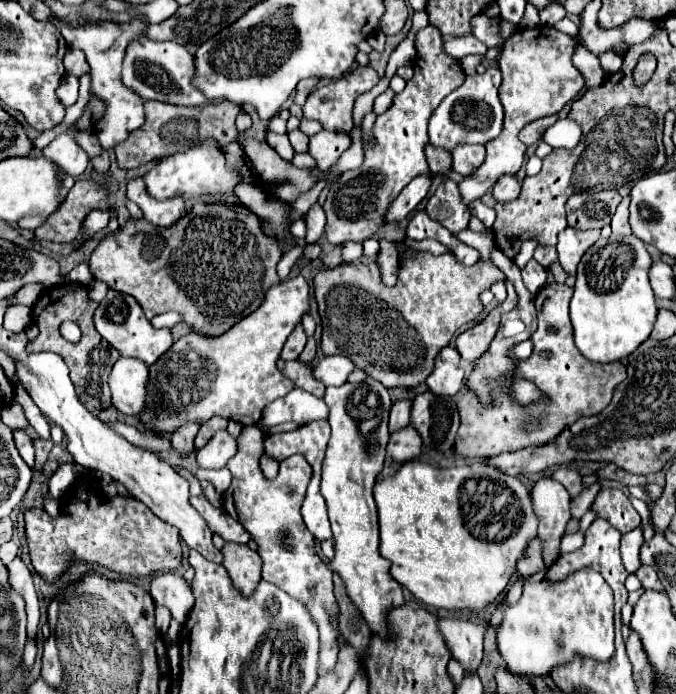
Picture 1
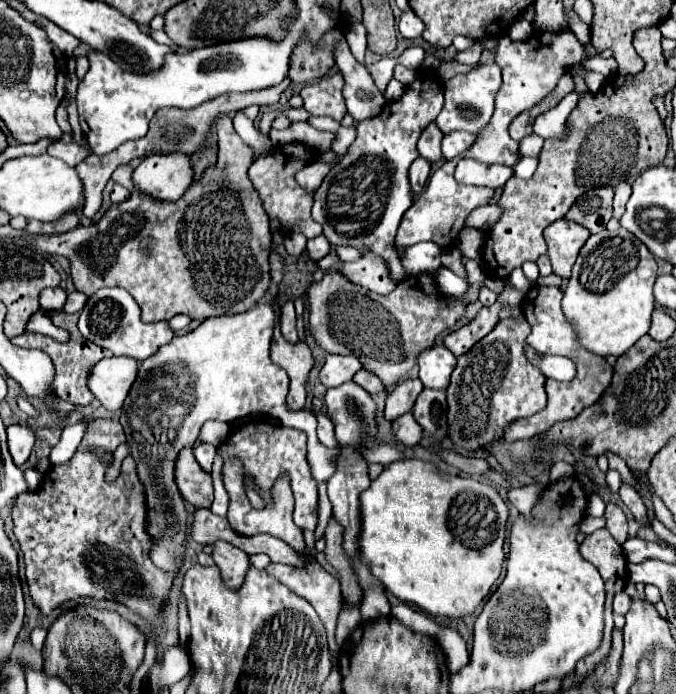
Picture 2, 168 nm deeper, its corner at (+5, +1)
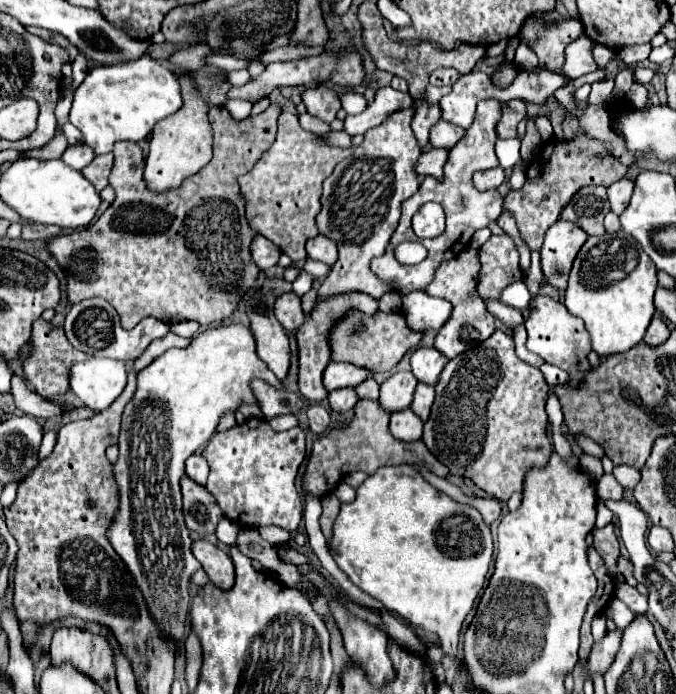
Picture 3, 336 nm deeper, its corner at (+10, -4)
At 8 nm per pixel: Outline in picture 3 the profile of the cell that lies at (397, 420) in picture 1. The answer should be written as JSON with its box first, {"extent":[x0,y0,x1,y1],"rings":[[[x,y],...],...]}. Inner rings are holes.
{"extent":[380,372,416,412],"rings":[[[398,372],[390,376],[382,386],[380,386],[380,406],[386,412],[398,412],[410,406],[412,394],[416,388],[416,378],[412,372]]]}

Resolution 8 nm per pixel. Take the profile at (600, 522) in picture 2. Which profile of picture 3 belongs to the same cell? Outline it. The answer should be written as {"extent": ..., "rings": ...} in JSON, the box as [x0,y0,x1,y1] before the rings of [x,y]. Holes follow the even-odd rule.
{"extent":[592,524,624,584],"rings":[[[607,524],[604,528],[595,527],[592,530],[592,536],[594,536],[594,548],[606,560],[606,566],[608,566],[614,581],[617,581],[617,584],[624,582],[624,577],[622,574],[618,574],[616,566],[618,556],[620,556],[620,548],[618,548],[618,538],[614,534],[614,524]]]}

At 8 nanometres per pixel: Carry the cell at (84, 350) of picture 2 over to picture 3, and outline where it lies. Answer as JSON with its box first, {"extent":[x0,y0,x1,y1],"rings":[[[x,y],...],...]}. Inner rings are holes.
{"extent":[22,318,92,400],"rings":[[[38,318],[38,322],[34,322],[30,344],[32,344],[32,350],[30,350],[30,356],[24,358],[22,370],[24,370],[24,376],[26,376],[28,384],[36,390],[36,394],[40,394],[46,400],[64,396],[70,390],[70,368],[76,362],[84,362],[84,360],[92,358],[90,354],[84,354],[84,352],[76,350],[68,342],[62,326],[52,326],[52,322],[48,322],[44,318]]]}

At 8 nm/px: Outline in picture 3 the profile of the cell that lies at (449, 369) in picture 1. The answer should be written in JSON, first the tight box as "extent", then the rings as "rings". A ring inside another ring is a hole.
{"extent":[410,348,448,386],"rings":[[[418,348],[416,352],[412,352],[410,362],[412,362],[412,374],[420,382],[436,386],[444,366],[448,364],[448,358],[442,356],[436,348]]]}

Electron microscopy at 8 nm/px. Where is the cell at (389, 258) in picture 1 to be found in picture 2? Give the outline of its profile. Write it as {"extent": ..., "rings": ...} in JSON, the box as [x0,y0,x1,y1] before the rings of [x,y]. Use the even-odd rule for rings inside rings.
{"extent":[337,253,395,295],"rings":[[[367,253],[357,261],[342,263],[337,267],[337,271],[351,283],[371,289],[373,293],[379,293],[379,295],[387,295],[395,289],[395,283],[387,275],[385,263],[374,253]]]}

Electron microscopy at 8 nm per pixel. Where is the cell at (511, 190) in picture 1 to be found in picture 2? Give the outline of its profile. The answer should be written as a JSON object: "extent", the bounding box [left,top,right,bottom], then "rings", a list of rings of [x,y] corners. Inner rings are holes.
{"extent":[455,159,513,187],"rings":[[[461,159],[455,167],[455,179],[465,185],[479,185],[479,187],[503,187],[507,179],[513,175],[511,167],[505,165],[485,165],[475,159]]]}

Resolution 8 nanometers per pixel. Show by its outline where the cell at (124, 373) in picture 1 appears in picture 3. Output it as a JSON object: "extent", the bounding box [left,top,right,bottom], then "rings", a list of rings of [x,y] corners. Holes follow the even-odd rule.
{"extent":[70,358,126,410],"rings":[[[92,358],[70,370],[70,390],[92,410],[106,410],[126,386],[126,364],[118,360]]]}

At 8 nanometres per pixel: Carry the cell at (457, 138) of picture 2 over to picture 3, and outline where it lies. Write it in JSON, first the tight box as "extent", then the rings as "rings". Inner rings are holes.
{"extent":[430,122,464,150],"rings":[[[438,122],[438,126],[434,126],[434,130],[430,132],[430,146],[432,148],[442,148],[442,150],[450,150],[454,148],[464,136],[464,130],[458,126],[450,126],[450,122]]]}

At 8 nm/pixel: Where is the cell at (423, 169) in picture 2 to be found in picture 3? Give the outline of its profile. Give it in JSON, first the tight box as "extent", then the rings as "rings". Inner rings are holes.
{"extent":[416,148,448,178],"rings":[[[428,148],[420,154],[418,162],[416,162],[416,174],[418,176],[434,176],[434,178],[442,178],[442,166],[448,158],[448,152],[446,150],[434,150],[434,148]]]}

